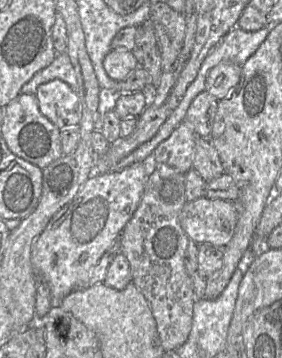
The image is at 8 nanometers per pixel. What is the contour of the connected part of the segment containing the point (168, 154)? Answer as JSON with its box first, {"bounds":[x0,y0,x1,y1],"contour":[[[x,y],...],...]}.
{"bounds":[155,121,197,174],"contour":[[[183,121],[155,148],[155,161],[185,174],[192,169],[197,138],[191,126]]]}

